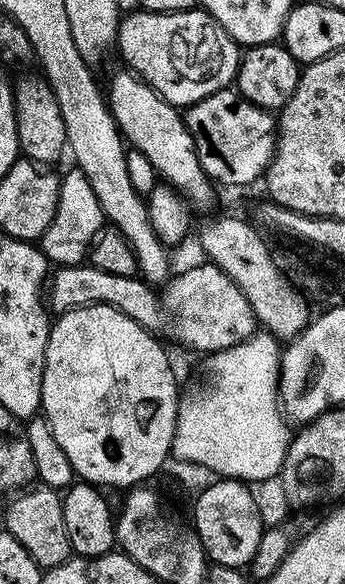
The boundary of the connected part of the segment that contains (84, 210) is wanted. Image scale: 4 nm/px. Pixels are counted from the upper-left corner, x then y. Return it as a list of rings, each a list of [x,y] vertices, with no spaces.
[[[70,168],[69,174],[61,177],[57,210],[43,235],[39,239],[39,248],[45,258],[54,266],[80,265],[89,256],[100,232],[106,228],[107,222],[103,207],[99,207],[99,199],[95,199],[95,191],[91,183],[87,183],[87,175],[79,168]]]

